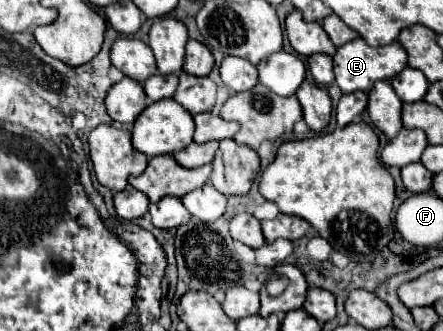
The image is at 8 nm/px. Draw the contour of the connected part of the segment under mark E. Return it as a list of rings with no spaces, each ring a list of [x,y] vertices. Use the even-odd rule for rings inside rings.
[[[355,39],[337,49],[333,57],[335,81],[341,91],[369,91],[375,81],[389,81],[393,75],[399,75],[407,67],[407,53],[401,43],[389,43],[381,47],[369,47],[363,39]]]

